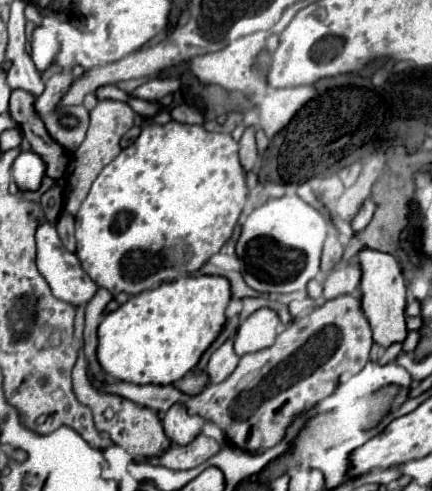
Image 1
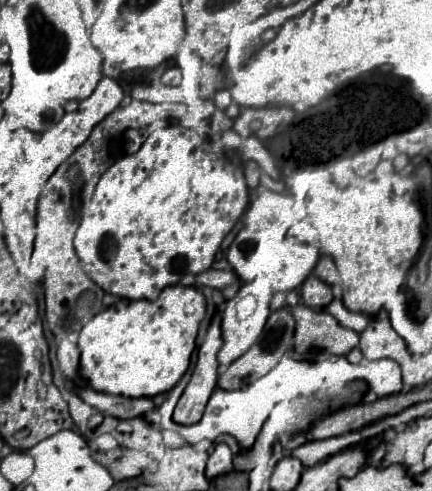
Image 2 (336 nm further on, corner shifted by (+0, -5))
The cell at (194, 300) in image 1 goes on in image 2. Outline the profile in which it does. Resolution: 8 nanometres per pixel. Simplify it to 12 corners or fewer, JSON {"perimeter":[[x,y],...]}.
{"perimeter":[[195,286],[119,300],[79,334],[99,392],[159,396],[191,364]]}

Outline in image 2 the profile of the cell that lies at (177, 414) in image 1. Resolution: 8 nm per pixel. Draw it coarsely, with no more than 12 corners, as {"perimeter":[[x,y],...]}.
{"perimeter":[[219,318],[199,346],[197,364],[173,422],[189,426],[203,418],[217,382],[221,348]]}

